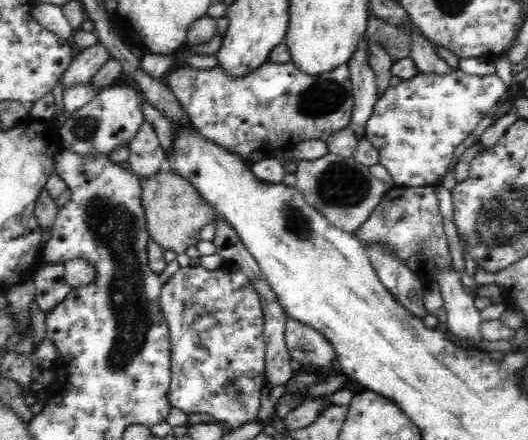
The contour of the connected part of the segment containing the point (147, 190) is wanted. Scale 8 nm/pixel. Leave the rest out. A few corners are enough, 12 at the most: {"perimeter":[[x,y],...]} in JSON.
{"perimeter":[[169,169],[140,179],[149,236],[176,256],[217,215]]}

